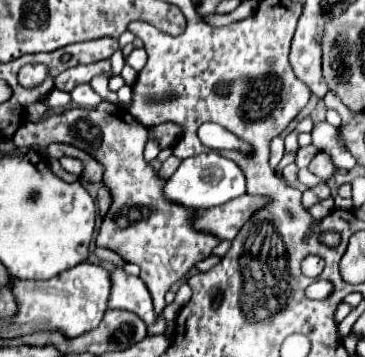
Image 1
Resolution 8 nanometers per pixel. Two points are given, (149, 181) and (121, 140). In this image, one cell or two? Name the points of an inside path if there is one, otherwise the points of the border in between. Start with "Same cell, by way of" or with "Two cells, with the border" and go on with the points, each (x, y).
Same cell, by way of (132, 162)

